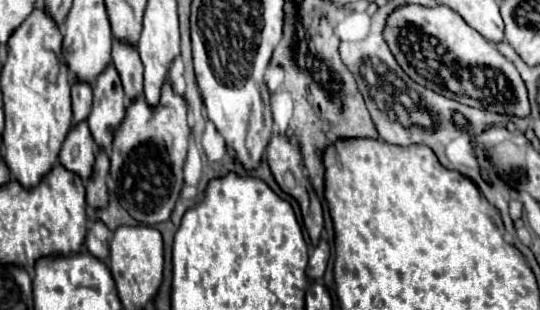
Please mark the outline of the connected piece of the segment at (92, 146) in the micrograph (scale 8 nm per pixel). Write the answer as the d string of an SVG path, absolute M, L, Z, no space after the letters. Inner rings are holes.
M86 121L72 125L60 149L60 163L86 181L94 165L94 153L96 153L96 143L92 139Z

